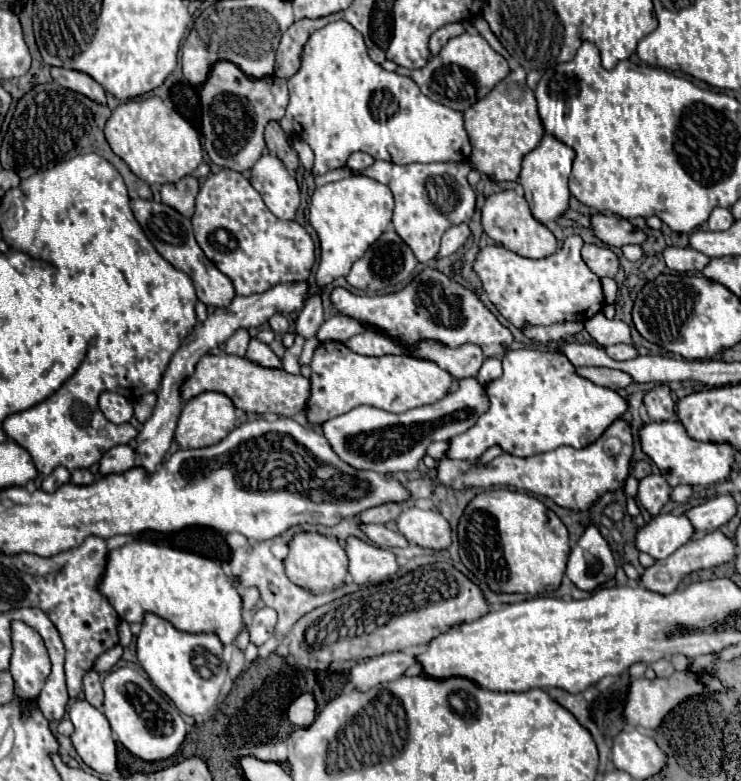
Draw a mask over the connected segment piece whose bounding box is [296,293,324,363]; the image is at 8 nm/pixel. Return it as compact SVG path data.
M316 293L306 301L304 309L300 311L300 315L296 319L296 333L302 335L306 341L300 363L312 361L314 349L320 345L320 341L316 339L316 331L322 323L324 323L324 309L322 309L322 301L318 301L318 293Z

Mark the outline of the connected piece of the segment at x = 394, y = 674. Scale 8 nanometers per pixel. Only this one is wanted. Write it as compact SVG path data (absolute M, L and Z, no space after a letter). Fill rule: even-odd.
M402 651L372 657L370 661L352 667L350 685L358 687L360 691L368 691L378 683L386 683L402 677L404 671L414 663L416 663L416 655L412 657L412 653L402 653Z

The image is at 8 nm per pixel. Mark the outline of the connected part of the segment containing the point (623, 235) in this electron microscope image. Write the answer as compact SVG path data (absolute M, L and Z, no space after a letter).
M594 213L590 215L590 229L594 237L598 237L602 243L610 247L624 247L628 243L644 243L646 235L644 231L634 229L634 225L620 217L620 215L604 215L604 213Z

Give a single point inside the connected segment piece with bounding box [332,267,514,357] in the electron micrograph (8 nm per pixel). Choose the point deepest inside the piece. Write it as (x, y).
(433, 306)

